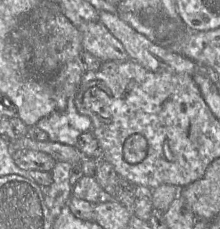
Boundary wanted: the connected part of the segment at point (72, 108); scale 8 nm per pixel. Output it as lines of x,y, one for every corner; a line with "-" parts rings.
76,92
70,95
64,111
55,111
37,122
36,126
47,133
49,141
75,146
78,137
92,129
90,118
77,111
75,96

